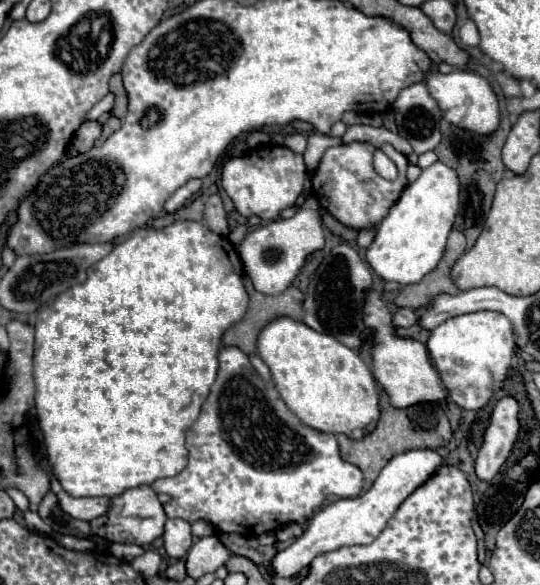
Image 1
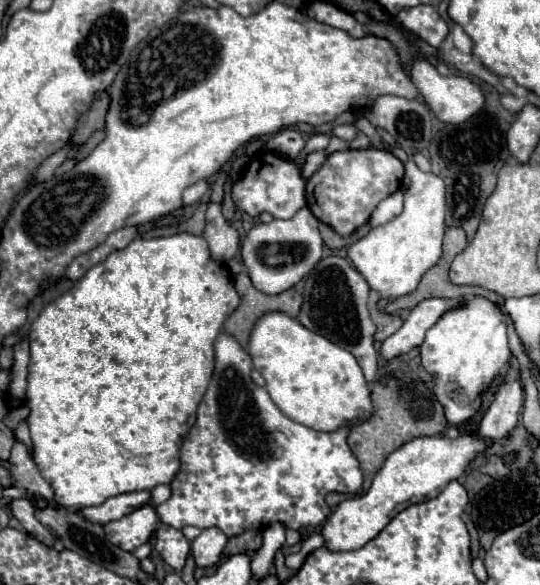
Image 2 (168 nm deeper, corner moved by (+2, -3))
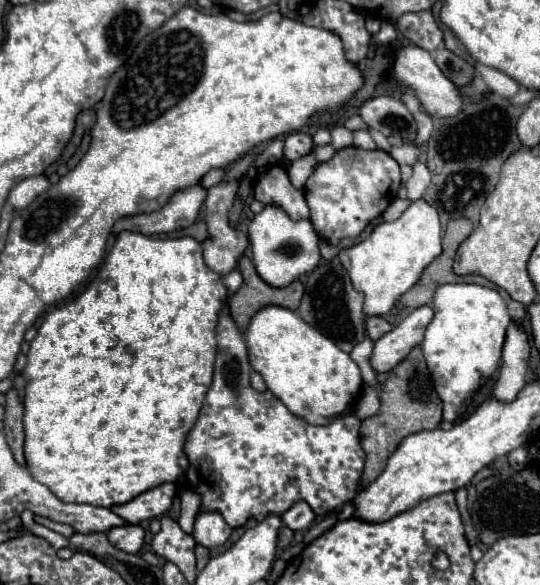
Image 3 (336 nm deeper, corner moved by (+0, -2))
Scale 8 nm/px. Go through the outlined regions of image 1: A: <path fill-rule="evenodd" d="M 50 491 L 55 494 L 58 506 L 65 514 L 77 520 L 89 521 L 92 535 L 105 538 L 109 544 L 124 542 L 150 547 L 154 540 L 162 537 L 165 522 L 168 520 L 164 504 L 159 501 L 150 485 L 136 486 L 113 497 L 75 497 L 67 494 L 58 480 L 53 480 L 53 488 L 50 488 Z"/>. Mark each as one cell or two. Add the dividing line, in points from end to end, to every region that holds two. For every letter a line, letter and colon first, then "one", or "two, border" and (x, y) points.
A: two, border (108, 497), (106, 510), (89, 521)

